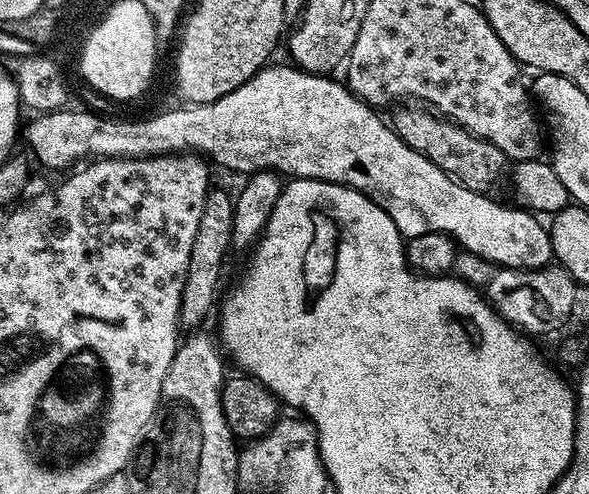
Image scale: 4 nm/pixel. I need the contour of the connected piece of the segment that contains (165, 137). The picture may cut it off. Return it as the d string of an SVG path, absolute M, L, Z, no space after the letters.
M267 64L263 66L247 82L240 84L240 88L228 92L228 96L220 96L220 100L212 100L199 106L182 104L179 105L179 110L166 110L163 114L156 115L155 118L142 118L139 122L117 122L114 118L97 118L96 115L89 114L86 110L70 110L71 108L53 110L50 113L39 113L34 118L36 119L35 122L27 130L25 127L24 138L26 134L26 142L30 145L30 150L34 153L35 160L40 165L47 166L50 170L62 170L65 166L72 165L73 162L79 161L78 163L81 163L83 160L97 160L100 158L154 158L157 154L193 152L209 160L215 167L218 165L223 166L226 170L235 170L236 173L242 174L241 176L252 175L258 170L273 170L283 176L289 176L291 179L319 178L321 182L339 182L341 186L351 186L354 190L359 190L361 194L372 199L377 206L384 208L384 212L388 212L388 216L392 216L399 235L403 239L408 239L412 236L424 236L424 232L440 232L441 234L450 235L461 249L468 252L476 252L476 256L484 256L484 260L493 262L499 268L507 266L513 270L541 270L542 267L551 265L554 253L552 252L550 231L543 223L541 226L537 222L539 219L531 211L525 208L519 208L517 205L514 205L515 207L505 206L502 202L493 202L493 197L472 192L468 188L464 188L456 180L449 178L443 170L436 168L436 164L432 164L432 160L428 160L420 152L416 152L416 148L404 144L404 140L396 133L393 125L388 124L387 119L385 122L378 115L381 113L375 107L371 106L369 102L363 102L362 99L357 98L350 91L349 86L343 84L339 79L338 83L334 79L334 76L309 74L308 71L299 70L293 64L285 64L286 66L274 65Z

